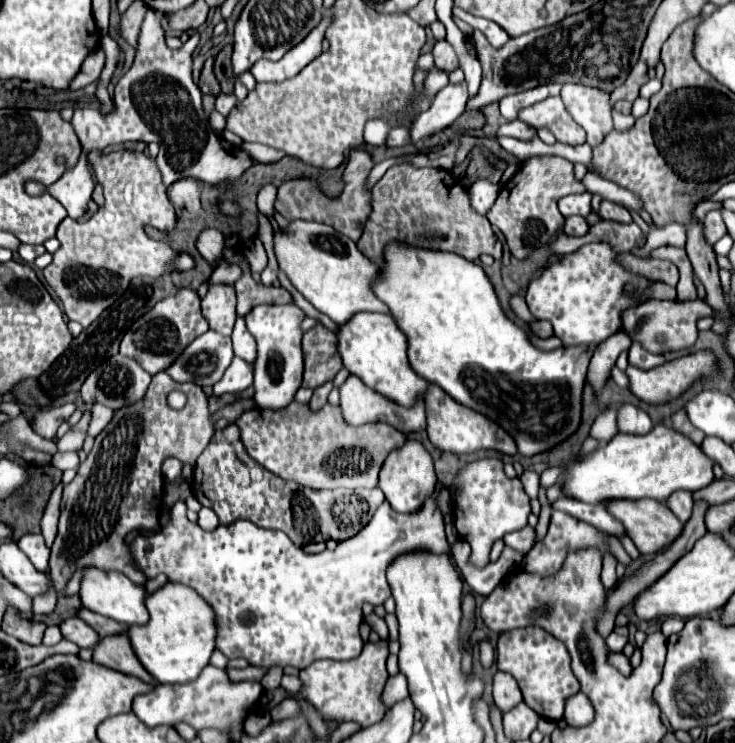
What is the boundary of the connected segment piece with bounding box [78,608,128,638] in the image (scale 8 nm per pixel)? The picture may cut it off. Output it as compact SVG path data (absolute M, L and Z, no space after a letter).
M82 608L82 610L78 612L78 616L80 616L86 624L90 624L102 638L104 638L104 636L116 636L116 634L126 634L126 632L128 632L128 626L126 626L126 624L120 624L120 622L110 620L110 618L106 618L106 616L98 616L98 614L94 614L94 612L86 610L86 608Z

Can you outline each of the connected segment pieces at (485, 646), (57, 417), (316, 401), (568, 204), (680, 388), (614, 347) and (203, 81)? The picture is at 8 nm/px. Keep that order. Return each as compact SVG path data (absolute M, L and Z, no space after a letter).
M487 641L479 642L479 648L481 663L485 668L489 668L492 665L495 658L495 649Z
M68 402L62 406L50 406L39 409L34 415L32 428L44 438L56 438L56 430L76 412L76 404Z
M326 382L324 386L316 388L316 390L314 390L314 394L312 394L312 400L310 400L310 404L308 404L308 406L310 406L312 410L322 408L322 406L326 404L326 398L328 398L330 390L332 390L332 382Z
M590 192L570 194L570 196L564 196L558 202L558 208L560 208L564 218L568 218L568 216L588 216L592 212L590 210L590 198L592 198Z
M696 352L696 354L684 356L684 358L678 358L674 362L666 362L654 370L640 370L640 368L628 366L626 376L630 380L630 392L634 396L638 396L640 400L650 402L650 404L662 404L662 402L668 402L668 400L680 396L696 378L710 374L714 368L716 368L714 356L710 352Z
M616 332L614 336L610 336L606 342L600 344L600 348L594 352L592 360L590 360L590 368L588 368L587 382L600 392L602 386L606 384L612 366L616 364L616 358L622 350L628 350L632 344L630 336L626 332Z
M214 57L208 58L204 62L204 68L200 72L200 80L198 80L198 88L204 92L204 94L210 94L210 96L218 96L220 94L220 84L216 80L213 72Z

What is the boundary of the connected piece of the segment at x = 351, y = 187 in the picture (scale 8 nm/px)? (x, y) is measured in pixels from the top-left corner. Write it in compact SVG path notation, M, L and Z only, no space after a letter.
M354 150L350 154L350 160L346 164L344 170L344 190L338 198L326 198L314 182L310 180L292 180L288 184L282 184L282 188L278 188L278 198L276 198L276 210L280 216L284 216L288 222L292 220L308 220L308 222L320 222L320 224L328 224L332 226L336 232L346 234L350 240L358 242L366 216L370 214L370 194L362 190L362 184L370 172L370 168L374 166L374 162L370 160L370 156L364 150Z

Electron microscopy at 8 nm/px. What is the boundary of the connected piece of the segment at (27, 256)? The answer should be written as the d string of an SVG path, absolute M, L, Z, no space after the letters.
M20 244L20 248L18 248L18 254L22 256L22 260L24 262L28 262L28 264L32 264L34 262L34 258L36 256L40 256L40 252L44 252L42 250L42 246L26 246L26 244Z

